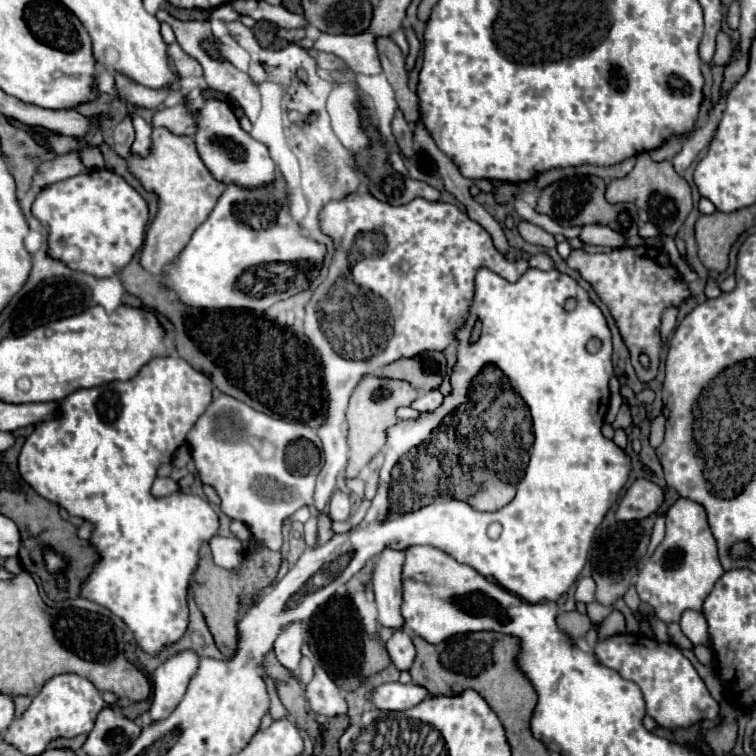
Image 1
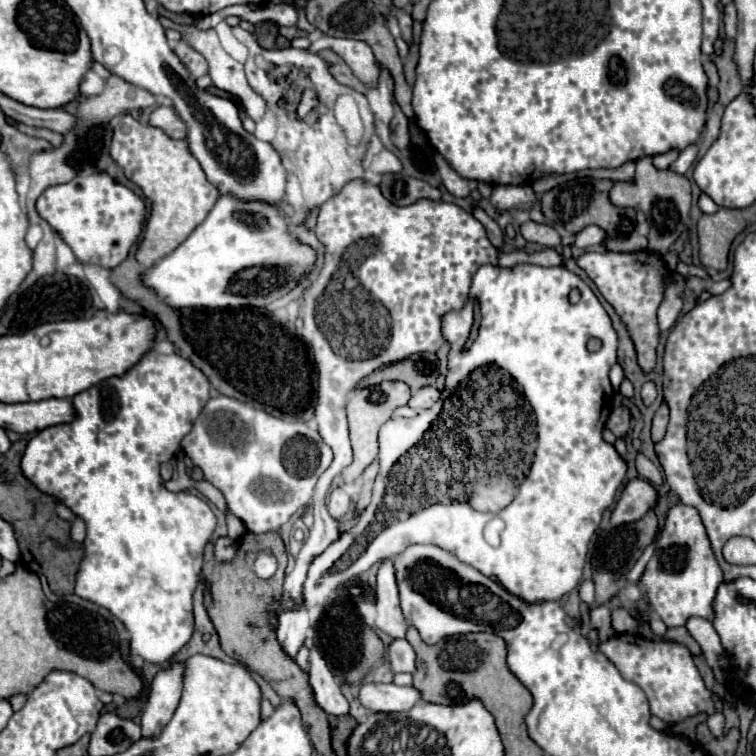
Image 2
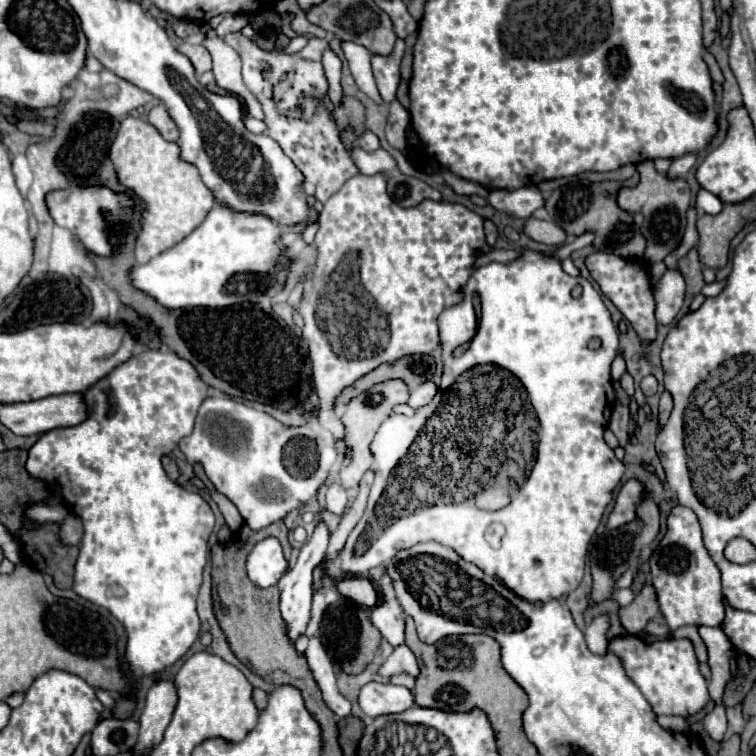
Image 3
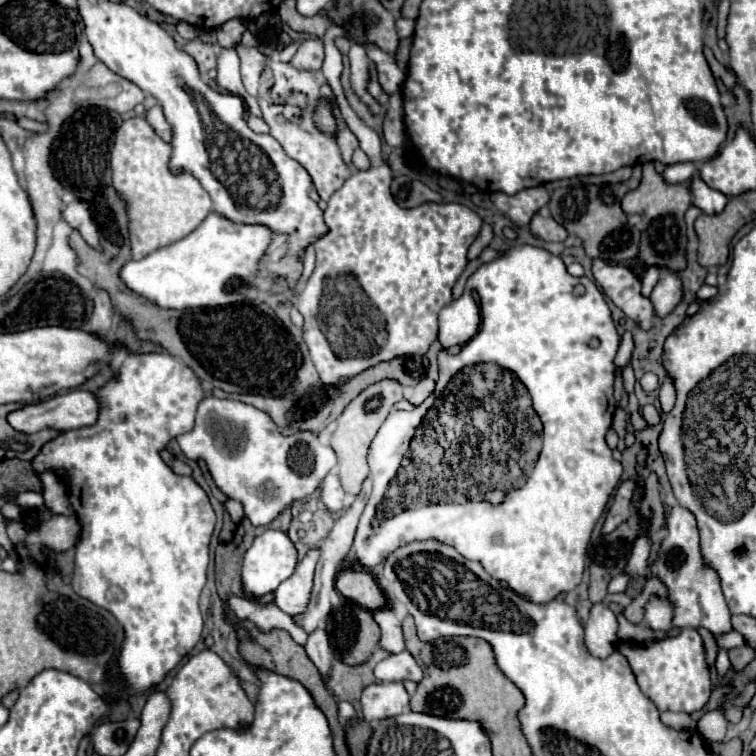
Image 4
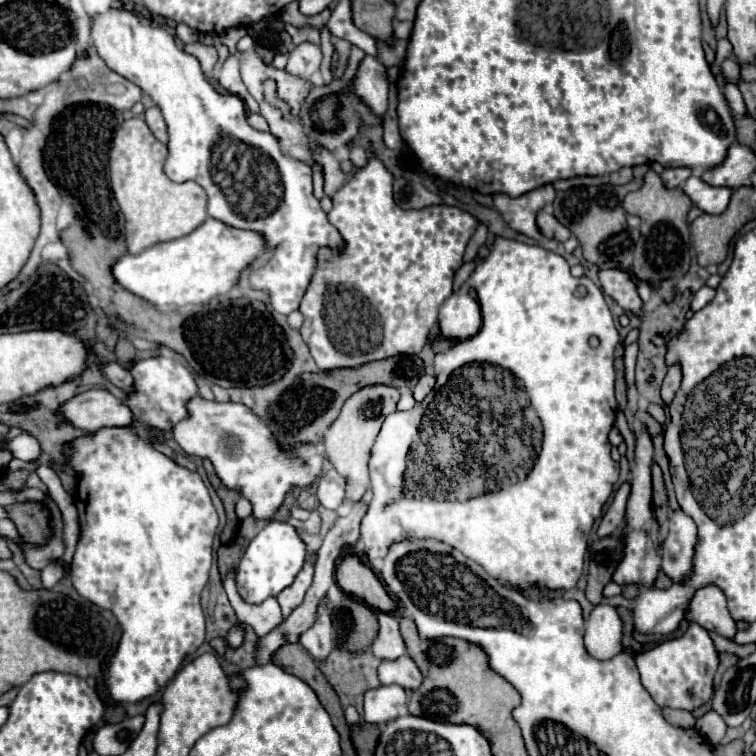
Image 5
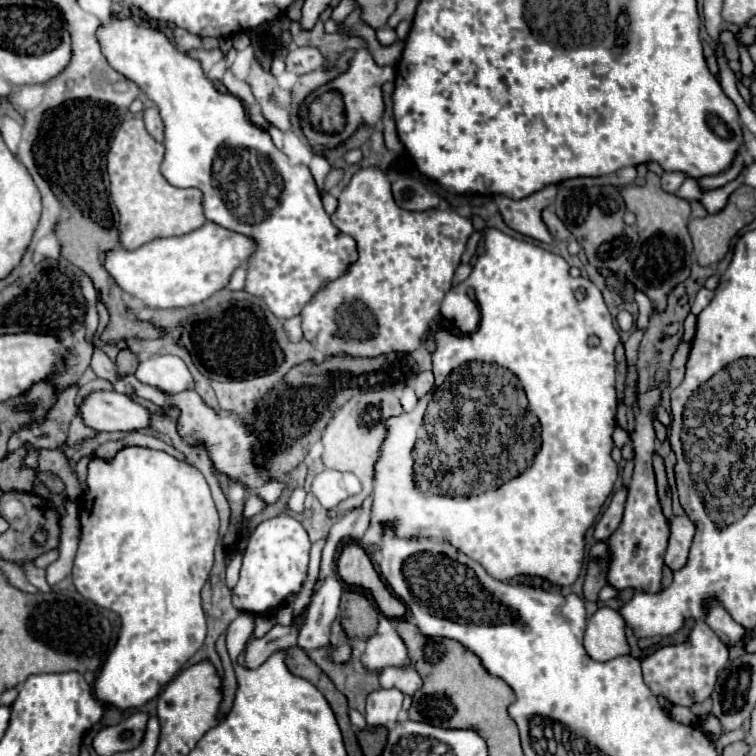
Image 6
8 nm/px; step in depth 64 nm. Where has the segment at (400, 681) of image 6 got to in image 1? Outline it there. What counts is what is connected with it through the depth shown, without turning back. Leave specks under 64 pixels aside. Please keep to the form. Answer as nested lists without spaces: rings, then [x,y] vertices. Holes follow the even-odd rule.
[[[394,632],[392,638],[386,642],[386,650],[392,664],[398,670],[410,670],[416,652],[414,652],[414,644],[408,632]]]

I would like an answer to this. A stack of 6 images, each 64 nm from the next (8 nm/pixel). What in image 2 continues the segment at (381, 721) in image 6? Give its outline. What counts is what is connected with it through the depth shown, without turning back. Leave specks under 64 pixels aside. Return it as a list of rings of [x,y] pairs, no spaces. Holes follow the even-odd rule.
[[[364,684],[360,688],[360,704],[370,712],[406,712],[416,702],[420,702],[420,692],[414,686]]]

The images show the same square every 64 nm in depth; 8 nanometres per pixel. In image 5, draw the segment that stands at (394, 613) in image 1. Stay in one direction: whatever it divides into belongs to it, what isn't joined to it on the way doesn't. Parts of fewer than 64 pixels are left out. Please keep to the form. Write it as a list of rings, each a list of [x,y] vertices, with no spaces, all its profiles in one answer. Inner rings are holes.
[[[378,612],[380,630],[376,640],[372,642],[370,650],[378,660],[396,660],[406,654],[406,644],[398,630],[398,618],[394,614]]]

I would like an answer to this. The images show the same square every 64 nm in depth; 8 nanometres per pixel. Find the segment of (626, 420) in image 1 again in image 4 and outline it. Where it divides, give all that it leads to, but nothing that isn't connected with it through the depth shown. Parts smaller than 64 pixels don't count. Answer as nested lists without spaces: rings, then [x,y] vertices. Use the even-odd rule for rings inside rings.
[[[618,408],[618,410],[614,412],[614,424],[612,424],[612,428],[614,428],[614,430],[618,432],[618,436],[620,436],[618,448],[622,450],[622,448],[624,448],[624,434],[626,434],[626,410]]]

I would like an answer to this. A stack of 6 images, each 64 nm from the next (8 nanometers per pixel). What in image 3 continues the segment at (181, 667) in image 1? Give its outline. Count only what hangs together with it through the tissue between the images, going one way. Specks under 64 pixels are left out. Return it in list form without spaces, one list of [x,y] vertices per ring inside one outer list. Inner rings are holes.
[[[160,680],[148,690],[146,706],[140,716],[140,734],[136,746],[132,748],[132,754],[148,754],[148,750],[152,750],[156,742],[160,742],[172,718],[176,702],[178,702],[178,694],[174,682]]]

